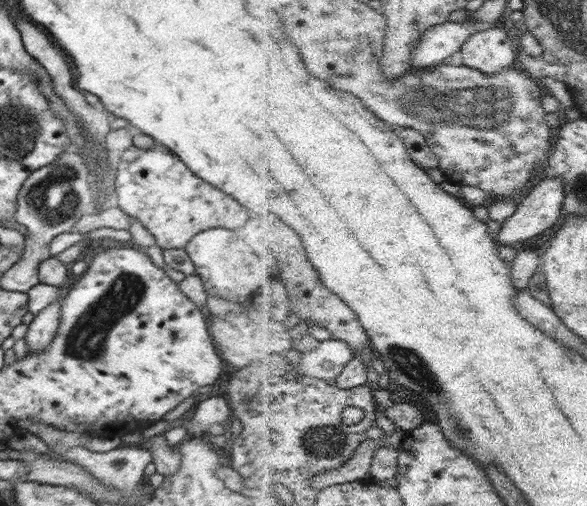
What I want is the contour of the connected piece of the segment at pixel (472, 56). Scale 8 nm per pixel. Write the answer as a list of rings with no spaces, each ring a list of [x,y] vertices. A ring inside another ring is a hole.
[[[498,23],[492,29],[486,29],[486,31],[480,31],[472,36],[467,44],[462,49],[464,63],[468,67],[480,69],[487,75],[498,75],[510,69],[515,64],[517,55],[520,49],[514,48],[514,42],[510,38],[510,32],[504,31],[501,23]]]

